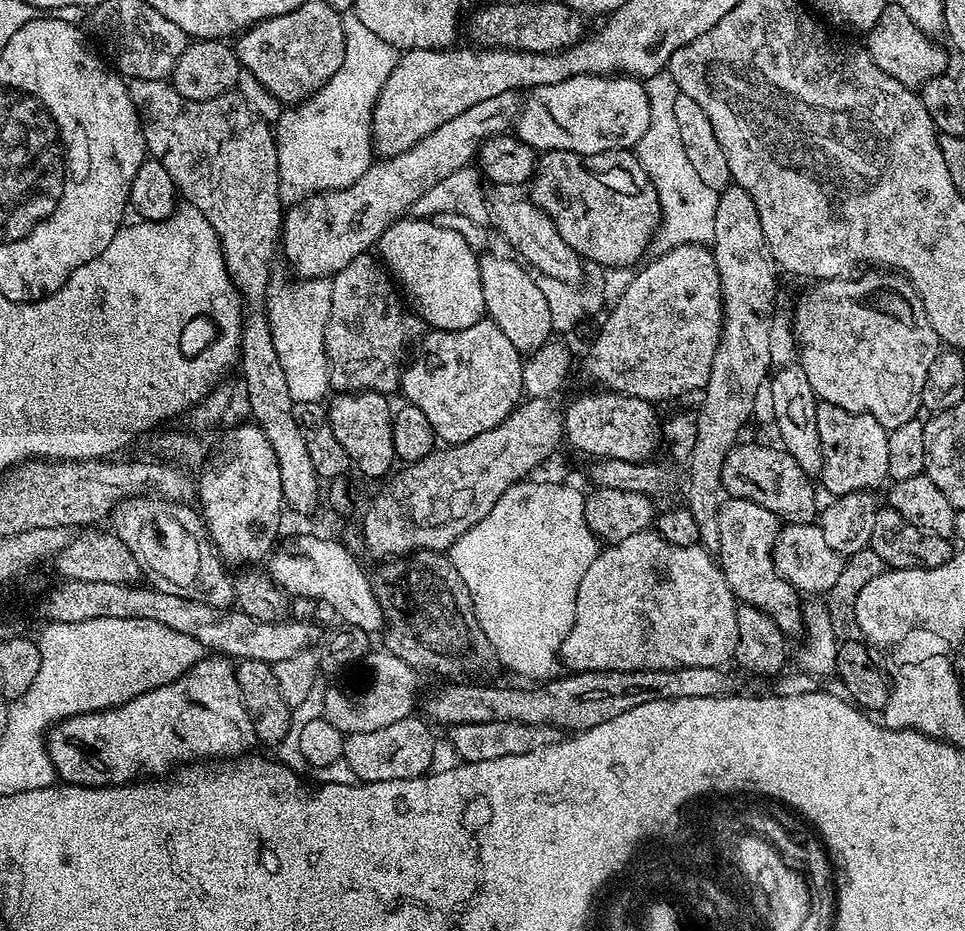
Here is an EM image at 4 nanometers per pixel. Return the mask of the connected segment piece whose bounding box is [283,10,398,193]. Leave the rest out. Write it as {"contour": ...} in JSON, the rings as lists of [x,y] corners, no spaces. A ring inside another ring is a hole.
{"contour":[[[348,10],[348,13],[345,11],[342,19],[344,21],[344,61],[342,62],[342,66],[338,66],[336,73],[333,74],[322,87],[316,89],[316,91],[311,93],[307,98],[301,99],[295,106],[288,106],[283,109],[283,112],[286,114],[286,128],[302,128],[302,144],[304,144],[304,182],[310,182],[310,190],[314,190],[316,193],[337,192],[343,188],[348,188],[354,182],[358,182],[358,178],[362,178],[362,174],[366,174],[368,167],[374,163],[372,111],[376,105],[378,94],[382,90],[382,86],[386,82],[390,70],[394,70],[394,66],[398,59],[398,50],[394,46],[382,42],[382,38],[378,38],[378,34],[366,30],[366,26],[362,26],[362,22],[358,22],[355,11]]]}

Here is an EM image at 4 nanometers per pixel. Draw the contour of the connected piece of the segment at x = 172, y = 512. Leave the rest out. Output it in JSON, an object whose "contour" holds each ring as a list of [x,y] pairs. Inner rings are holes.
{"contour":[[[157,496],[125,498],[113,509],[110,515],[111,522],[113,533],[126,544],[140,566],[147,573],[149,571],[162,579],[156,584],[161,592],[190,597],[191,600],[214,605],[216,608],[229,607],[235,601],[233,577],[226,574],[227,567],[214,549],[201,513],[193,505]]]}

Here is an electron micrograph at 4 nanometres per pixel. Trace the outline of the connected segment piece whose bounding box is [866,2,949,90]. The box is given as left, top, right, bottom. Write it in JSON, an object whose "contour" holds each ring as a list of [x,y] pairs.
{"contour":[[[890,2],[882,10],[878,22],[866,36],[868,53],[874,62],[890,78],[905,84],[907,88],[919,89],[930,78],[943,76],[949,71],[948,56],[936,44],[931,44],[929,33],[923,32],[920,27],[895,2]]]}

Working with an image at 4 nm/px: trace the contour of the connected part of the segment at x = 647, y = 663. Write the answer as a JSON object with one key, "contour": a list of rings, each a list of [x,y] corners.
{"contour":[[[656,530],[639,532],[597,551],[588,570],[578,586],[576,621],[560,647],[561,661],[573,673],[670,670],[686,666],[718,668],[735,657],[738,601],[713,553],[699,543],[674,545]]]}

